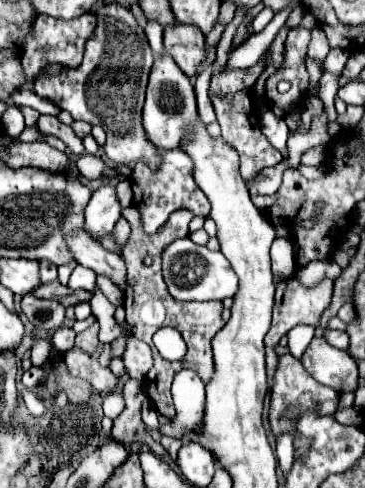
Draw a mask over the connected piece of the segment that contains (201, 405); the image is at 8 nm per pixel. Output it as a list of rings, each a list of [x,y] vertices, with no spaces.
[[[191,370],[177,372],[173,380],[173,400],[177,414],[161,432],[179,440],[187,434],[197,434],[205,416],[205,382]]]

